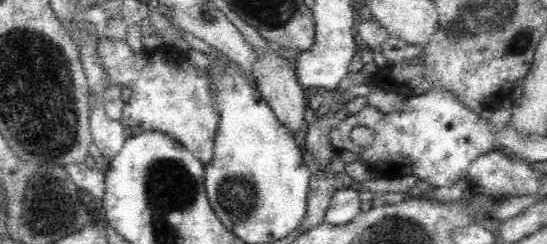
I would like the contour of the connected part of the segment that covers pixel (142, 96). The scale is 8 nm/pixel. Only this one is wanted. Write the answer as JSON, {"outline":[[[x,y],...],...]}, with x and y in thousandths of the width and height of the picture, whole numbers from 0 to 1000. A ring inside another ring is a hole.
{"outline":[[[181,156],[177,209],[190,279],[194,348],[223,344],[241,373],[219,484],[229,520],[254,516],[260,537],[309,549],[367,668],[380,672],[388,656],[402,463],[395,434],[384,275],[373,287],[356,279],[335,205],[300,172],[282,205],[261,197],[260,213],[249,217],[227,156]]]}

